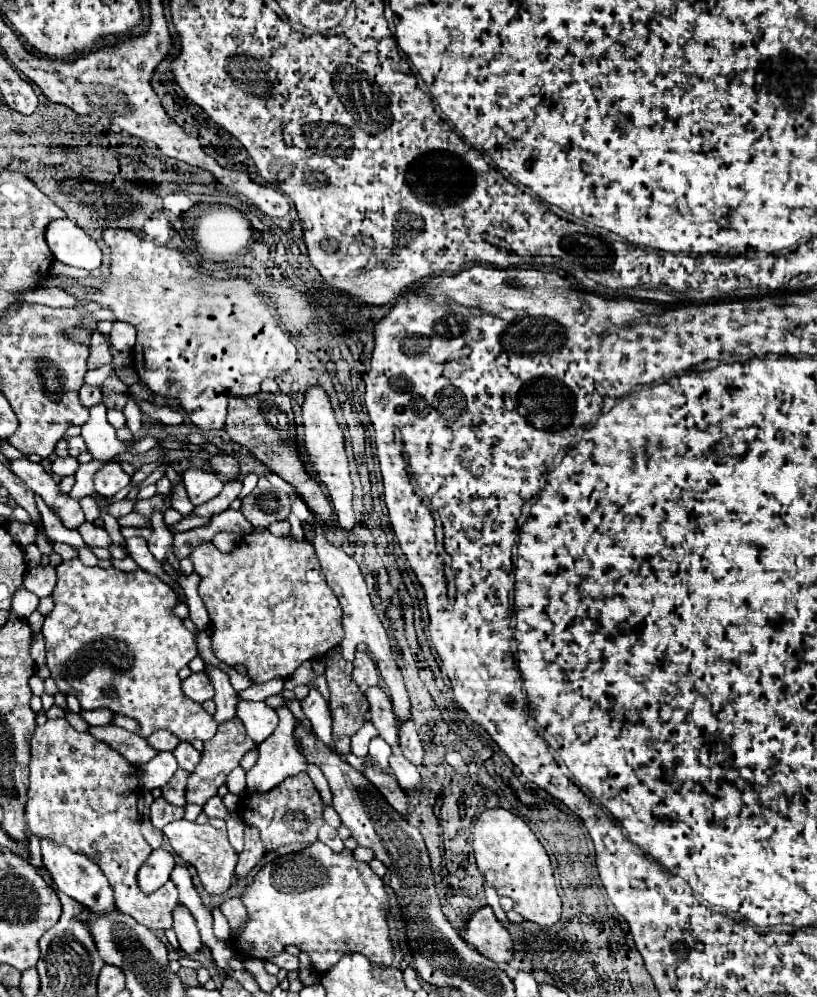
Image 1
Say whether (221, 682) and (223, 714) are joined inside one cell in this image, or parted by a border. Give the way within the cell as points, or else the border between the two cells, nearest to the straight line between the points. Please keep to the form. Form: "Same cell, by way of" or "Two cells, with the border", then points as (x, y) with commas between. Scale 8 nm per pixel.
Same cell, by way of (220, 698)

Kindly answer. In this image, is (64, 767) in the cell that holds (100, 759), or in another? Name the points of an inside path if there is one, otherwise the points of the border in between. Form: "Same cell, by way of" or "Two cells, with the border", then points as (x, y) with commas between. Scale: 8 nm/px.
Same cell, by way of (101, 760)

